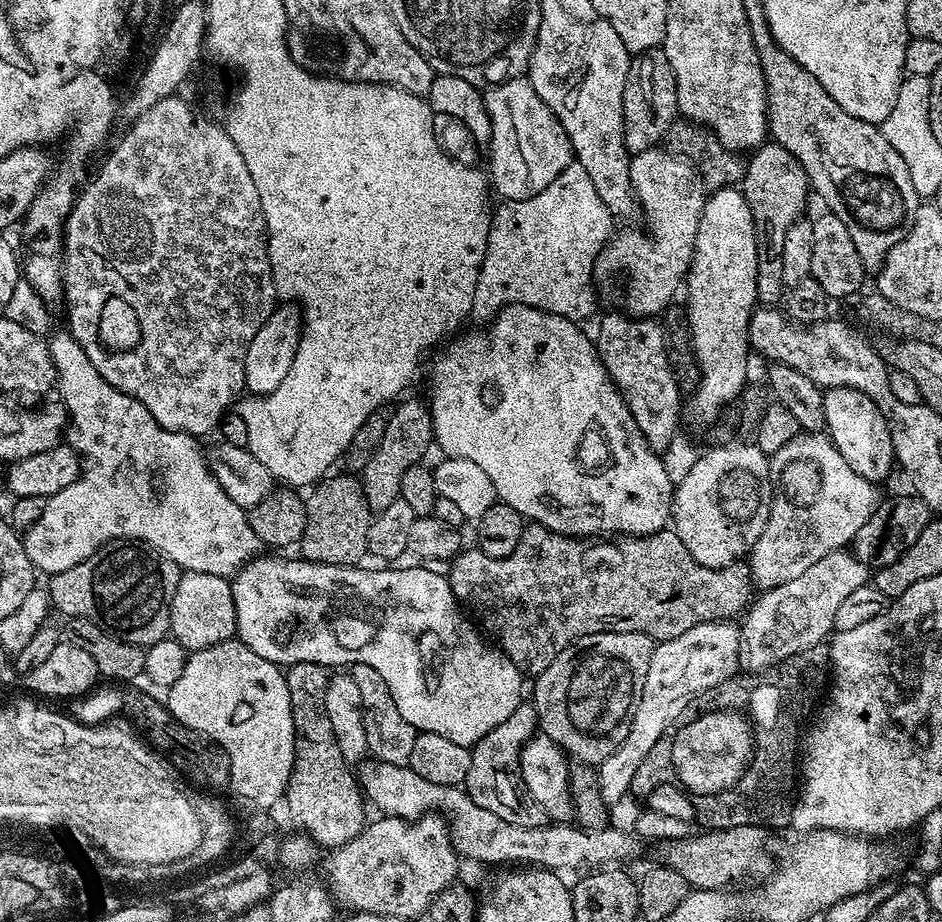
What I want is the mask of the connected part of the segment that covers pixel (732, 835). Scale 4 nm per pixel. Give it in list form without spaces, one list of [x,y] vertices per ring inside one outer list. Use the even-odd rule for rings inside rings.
[[[735,826],[732,829],[704,830],[681,840],[669,840],[660,852],[662,864],[682,874],[693,889],[731,889],[738,882],[762,882],[774,872],[768,852],[767,829],[762,826]]]

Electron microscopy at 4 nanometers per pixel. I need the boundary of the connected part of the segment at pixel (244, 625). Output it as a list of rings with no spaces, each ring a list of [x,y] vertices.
[[[260,554],[249,560],[230,580],[234,594],[234,606],[236,607],[236,636],[240,643],[246,645],[250,650],[254,650],[254,654],[258,654],[258,658],[266,658],[266,662],[274,662],[281,666],[297,664],[298,662],[314,662],[329,670],[343,669],[340,668],[343,664],[365,664],[365,669],[372,669],[378,674],[382,674],[386,686],[391,692],[391,699],[394,702],[396,699],[395,715],[403,719],[409,728],[415,729],[420,734],[428,732],[429,737],[449,739],[451,742],[456,742],[469,749],[486,734],[490,734],[490,730],[494,730],[494,726],[506,722],[506,718],[510,718],[510,714],[514,714],[514,710],[522,703],[522,696],[520,696],[522,673],[517,670],[510,657],[505,656],[499,648],[489,643],[479,631],[476,633],[472,629],[473,621],[462,611],[461,605],[452,592],[452,587],[448,584],[447,575],[443,571],[433,570],[428,566],[416,566],[420,568],[394,568],[398,566],[364,568],[365,566],[345,566],[343,564],[316,564],[312,560],[303,558],[287,560],[284,557],[287,555],[284,554],[264,555]]]

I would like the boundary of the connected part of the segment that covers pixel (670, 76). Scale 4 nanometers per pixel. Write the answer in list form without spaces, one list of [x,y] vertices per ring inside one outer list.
[[[663,47],[651,48],[648,52],[641,52],[629,63],[628,66],[628,77],[626,78],[626,90],[622,94],[622,122],[624,123],[624,142],[626,144],[626,150],[629,154],[635,154],[642,150],[650,150],[651,148],[657,147],[663,141],[664,136],[668,132],[669,126],[676,123],[678,119],[678,113],[680,107],[678,106],[678,90],[676,89],[676,79],[674,78],[674,70],[670,70],[670,62],[666,58]]]

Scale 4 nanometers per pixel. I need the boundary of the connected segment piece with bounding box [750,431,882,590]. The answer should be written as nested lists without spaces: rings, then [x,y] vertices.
[[[801,431],[800,435],[790,438],[782,450],[771,453],[768,469],[772,479],[770,518],[750,553],[752,578],[760,590],[782,586],[782,582],[790,582],[790,578],[799,578],[809,566],[814,566],[814,562],[826,558],[826,554],[847,549],[882,499],[881,493],[876,493],[877,485],[854,474],[831,440],[815,432]]]

